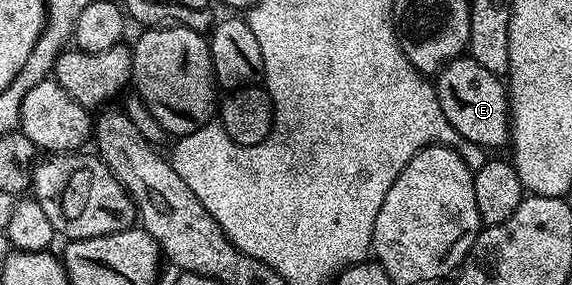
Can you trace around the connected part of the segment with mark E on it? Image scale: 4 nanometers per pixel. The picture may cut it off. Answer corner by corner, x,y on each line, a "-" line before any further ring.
465,54
449,60
434,76
436,97
442,106
442,114
446,114
446,122
458,130
461,140
469,140
485,150
500,148
510,140
510,113
508,111
508,90
505,81
501,77
490,74
486,66
478,66
478,62

